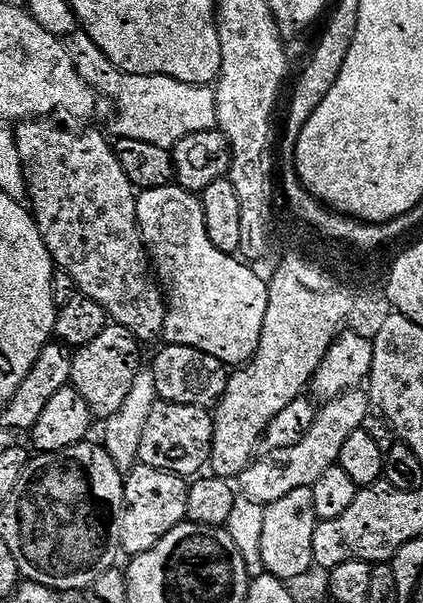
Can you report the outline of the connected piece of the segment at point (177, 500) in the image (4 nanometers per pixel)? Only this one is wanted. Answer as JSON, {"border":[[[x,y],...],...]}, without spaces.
{"border":[[[141,464],[135,465],[134,469],[125,475],[124,481],[126,483],[126,506],[120,516],[120,540],[118,545],[121,553],[124,552],[126,556],[133,556],[148,552],[161,538],[168,536],[168,532],[172,532],[172,528],[176,528],[181,522],[187,521],[188,482],[181,474],[173,474],[167,470]]]}

